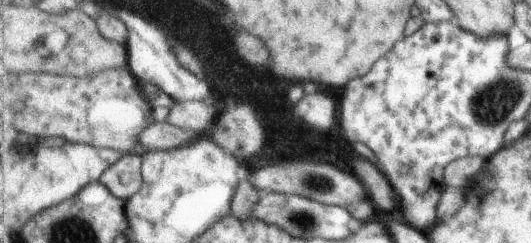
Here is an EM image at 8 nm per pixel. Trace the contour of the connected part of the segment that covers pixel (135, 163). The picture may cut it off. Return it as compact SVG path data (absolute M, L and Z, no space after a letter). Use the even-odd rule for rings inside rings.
M128 153L120 158L105 174L100 181L121 200L129 200L136 192L141 190L144 183L142 175L141 153Z

